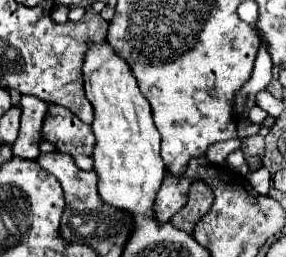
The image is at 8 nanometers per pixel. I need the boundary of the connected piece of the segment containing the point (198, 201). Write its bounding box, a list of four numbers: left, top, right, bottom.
[172,180,214,232]

